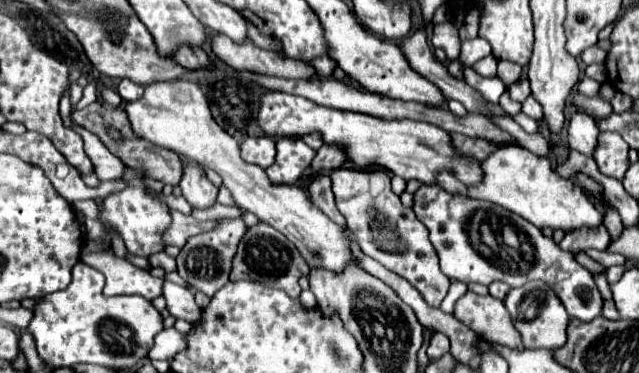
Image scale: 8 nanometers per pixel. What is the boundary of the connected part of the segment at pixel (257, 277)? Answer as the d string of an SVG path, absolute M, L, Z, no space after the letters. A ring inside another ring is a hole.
M257 223L255 227L251 227L245 237L239 243L237 255L233 259L233 271L231 271L231 281L255 281L255 283L263 283L275 289L285 289L285 293L289 293L289 297L297 299L301 293L299 287L299 277L307 275L309 267L305 265L303 257L299 255L297 247L285 239L285 235L281 235L277 229L269 227L267 223Z

